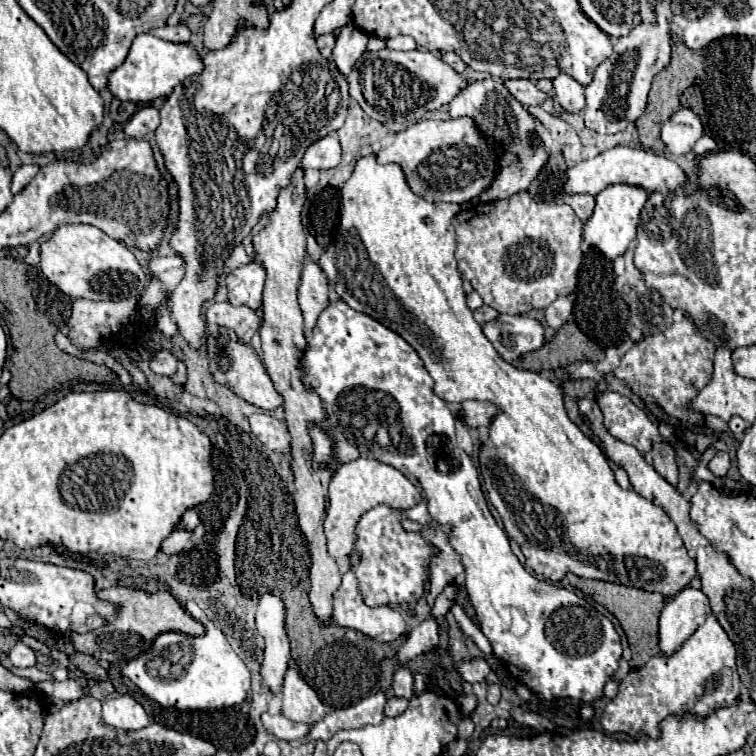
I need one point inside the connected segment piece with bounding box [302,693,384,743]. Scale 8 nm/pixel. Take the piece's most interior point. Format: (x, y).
(369, 711)

